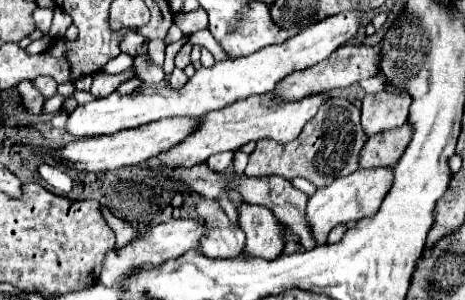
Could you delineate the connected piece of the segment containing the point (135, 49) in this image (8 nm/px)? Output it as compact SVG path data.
M127 31L123 35L123 41L119 45L123 53L129 53L131 57L135 55L147 55L147 39L139 31Z

